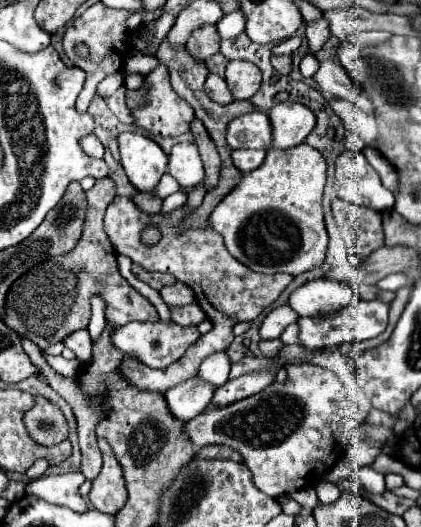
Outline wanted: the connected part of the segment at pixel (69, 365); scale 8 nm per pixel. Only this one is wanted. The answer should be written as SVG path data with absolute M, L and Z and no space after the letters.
M43 352L43 356L47 358L49 366L55 368L63 376L77 376L77 372L81 368L81 362L79 360L65 360L63 356L49 356L47 352Z

